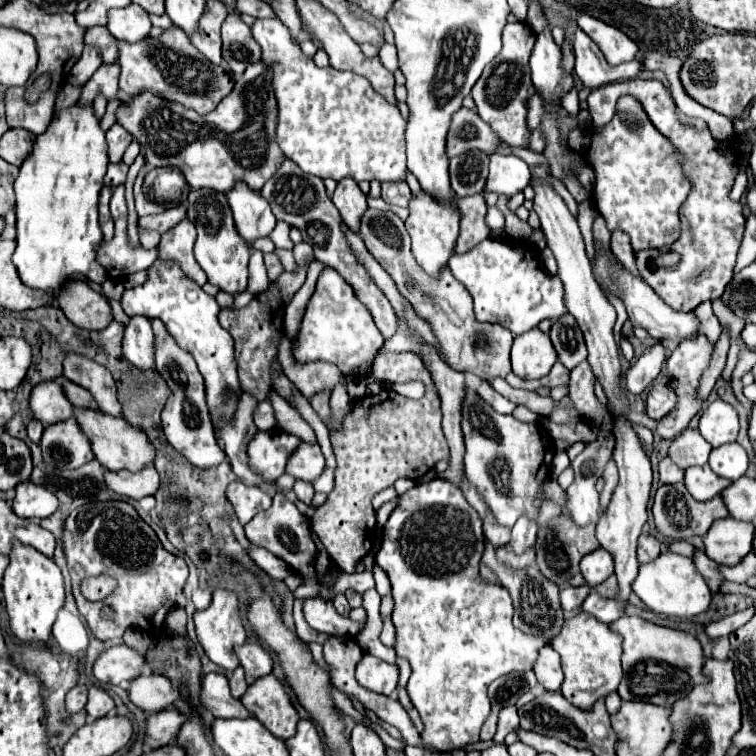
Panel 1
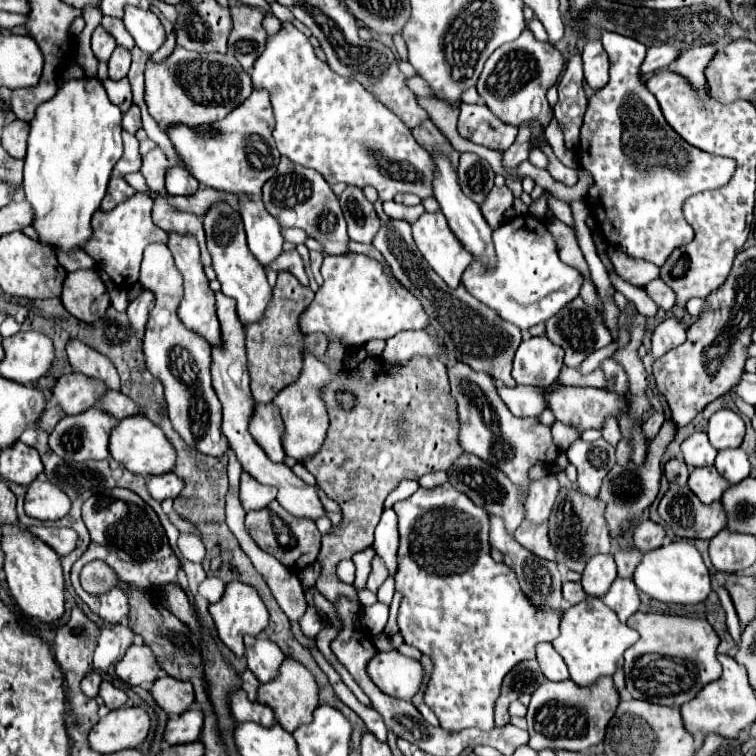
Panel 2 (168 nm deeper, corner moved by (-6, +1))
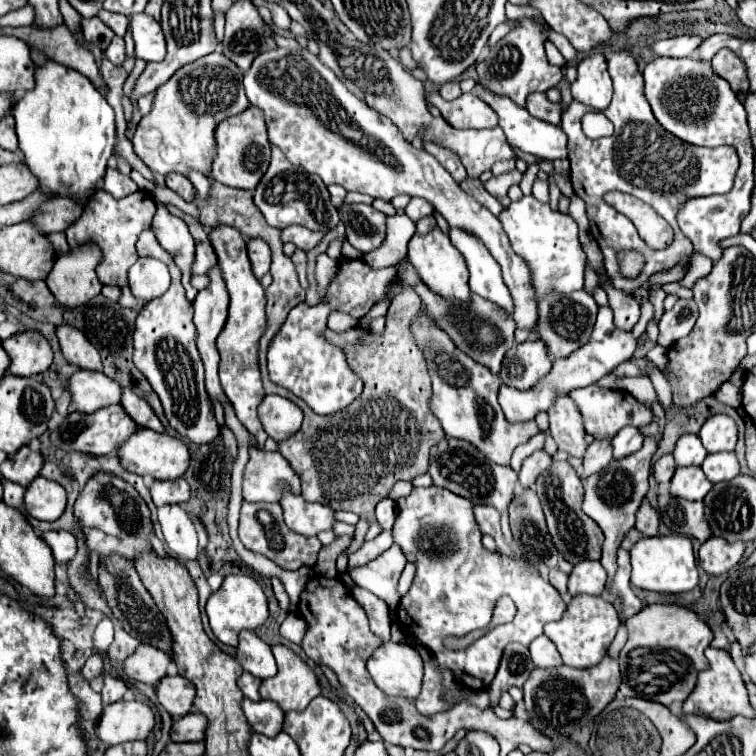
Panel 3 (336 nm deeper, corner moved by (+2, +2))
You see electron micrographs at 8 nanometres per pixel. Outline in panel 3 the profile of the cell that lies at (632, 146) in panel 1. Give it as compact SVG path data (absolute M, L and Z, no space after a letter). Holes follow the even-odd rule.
M604 46L604 56L608 62L610 78L614 82L614 96L610 106L604 110L604 116L610 118L610 122L614 124L614 134L598 140L586 138L586 134L582 132L582 116L590 112L590 108L580 102L572 102L566 108L562 116L562 130L566 132L570 146L570 156L568 156L572 168L570 182L574 194L586 202L590 230L604 254L608 278L614 288L632 296L636 288L648 284L652 274L666 272L668 268L676 266L682 256L692 254L692 242L678 228L676 214L682 208L682 204L690 198L729 192L739 167L739 157L732 146L718 146L718 148L690 146L686 142L680 142L664 128L660 128L644 98L644 80L638 72L636 60L628 52L610 50L608 46ZM610 190L628 192L648 202L674 228L676 232L674 242L664 250L652 250L642 242L638 234L626 234L626 216L616 212L612 206L604 202L604 194ZM628 248L638 248L646 258L644 272L642 276L638 276L638 280L624 280L616 266L616 254Z

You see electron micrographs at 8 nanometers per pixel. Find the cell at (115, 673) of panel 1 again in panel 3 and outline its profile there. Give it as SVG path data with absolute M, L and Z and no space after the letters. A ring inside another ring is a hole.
M140 644L134 654L130 654L124 662L124 672L130 680L140 680L144 684L158 684L164 676L168 676L172 666L172 658L150 644Z

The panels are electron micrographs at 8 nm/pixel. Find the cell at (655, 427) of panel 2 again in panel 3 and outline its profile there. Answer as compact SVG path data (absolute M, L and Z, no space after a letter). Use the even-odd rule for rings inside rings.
M632 426L622 428L610 442L612 452L614 452L614 460L626 458L632 452L638 452L642 448L642 442L644 442L644 436L642 436L642 432L638 428L632 428Z

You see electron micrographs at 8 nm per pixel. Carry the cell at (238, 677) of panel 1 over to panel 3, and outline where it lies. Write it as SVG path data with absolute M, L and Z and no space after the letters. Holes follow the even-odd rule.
M246 672L238 678L238 686L240 686L242 694L244 694L246 698L254 700L254 702L260 700L260 692L258 692L260 684L262 684L260 678L256 678L256 676L252 676L252 674L246 674Z

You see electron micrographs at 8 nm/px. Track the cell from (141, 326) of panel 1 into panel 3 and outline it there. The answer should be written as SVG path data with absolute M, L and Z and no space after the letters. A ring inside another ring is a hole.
M138 258L128 270L128 286L134 296L152 300L164 294L170 286L170 274L164 262L156 258Z

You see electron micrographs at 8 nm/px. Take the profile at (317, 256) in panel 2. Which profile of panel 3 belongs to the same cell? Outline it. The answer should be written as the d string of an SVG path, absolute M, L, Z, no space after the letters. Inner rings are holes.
M326 254L318 256L318 262L316 262L316 280L318 280L318 288L320 290L324 290L328 286L330 278L336 272L336 266L338 266L336 260L332 260L330 256L326 256Z

